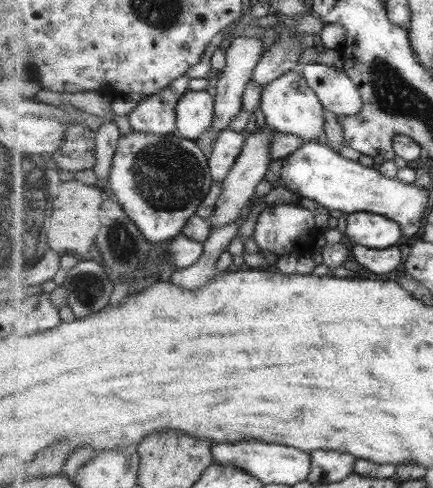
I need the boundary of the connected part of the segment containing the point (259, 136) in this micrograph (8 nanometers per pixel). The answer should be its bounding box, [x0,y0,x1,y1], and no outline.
[209,127,275,230]

